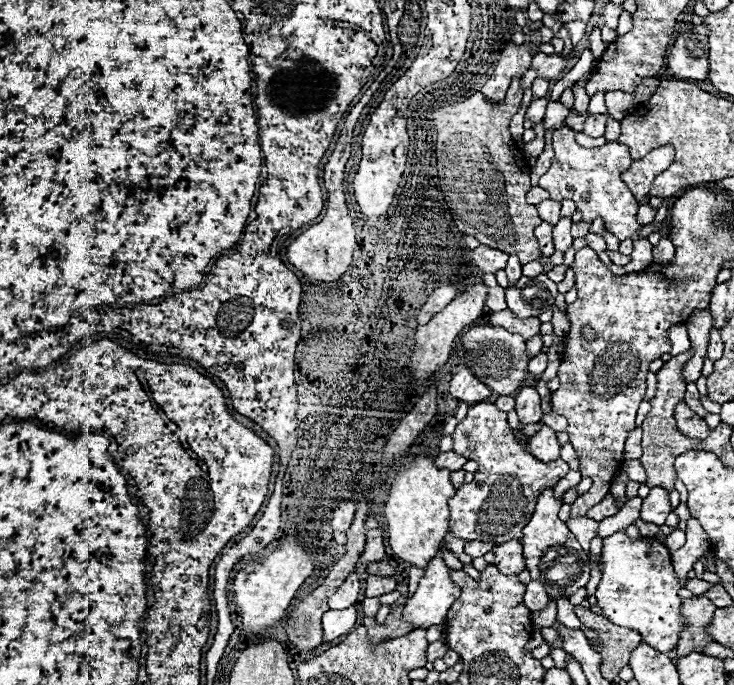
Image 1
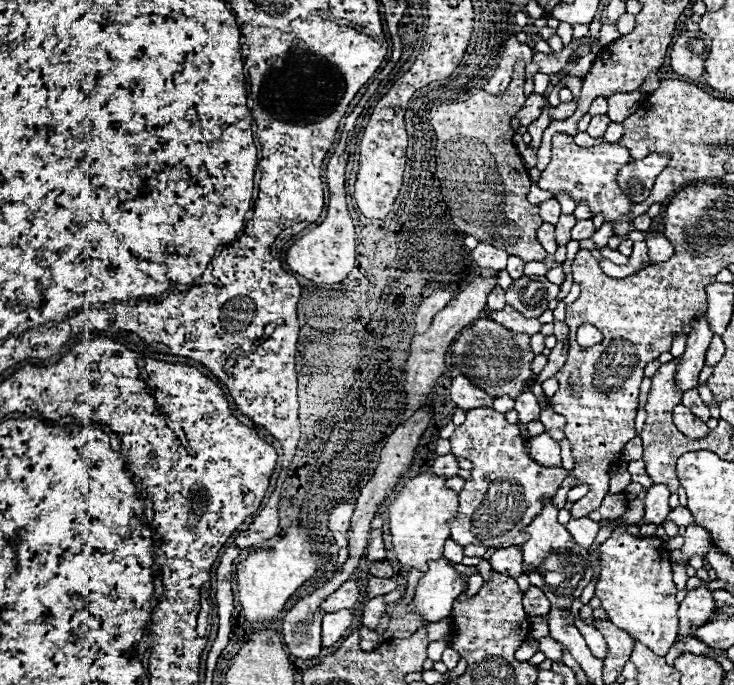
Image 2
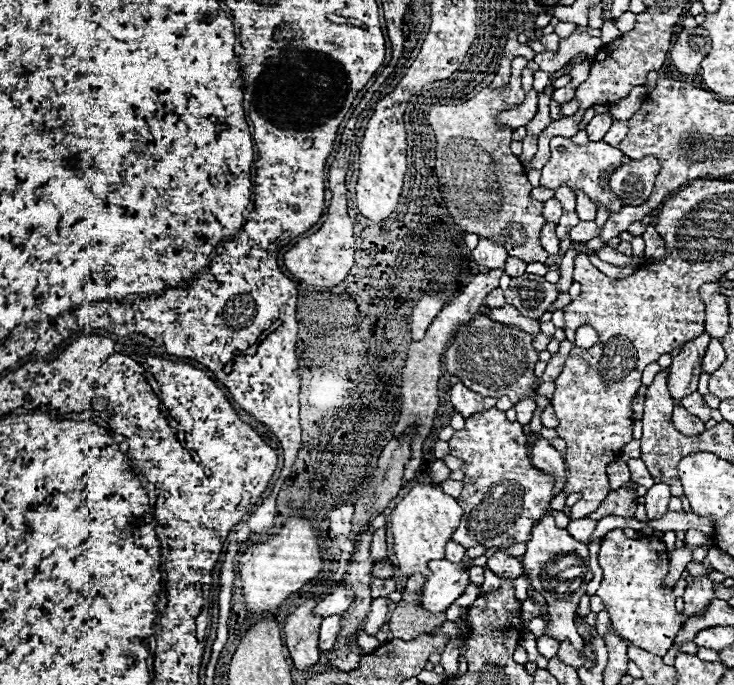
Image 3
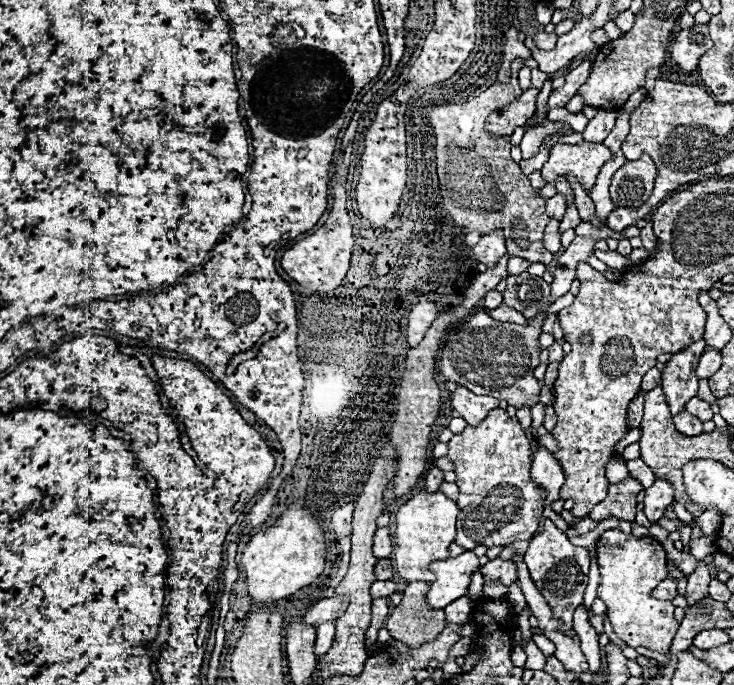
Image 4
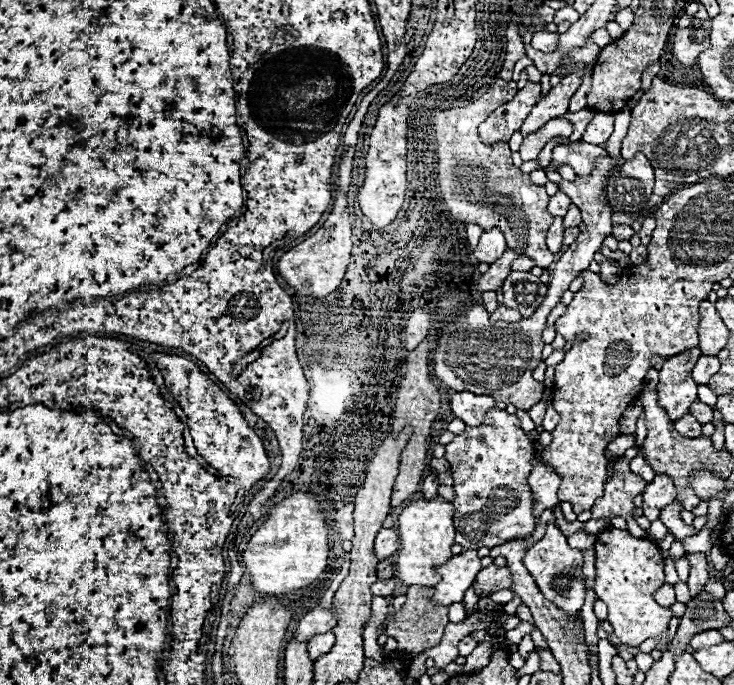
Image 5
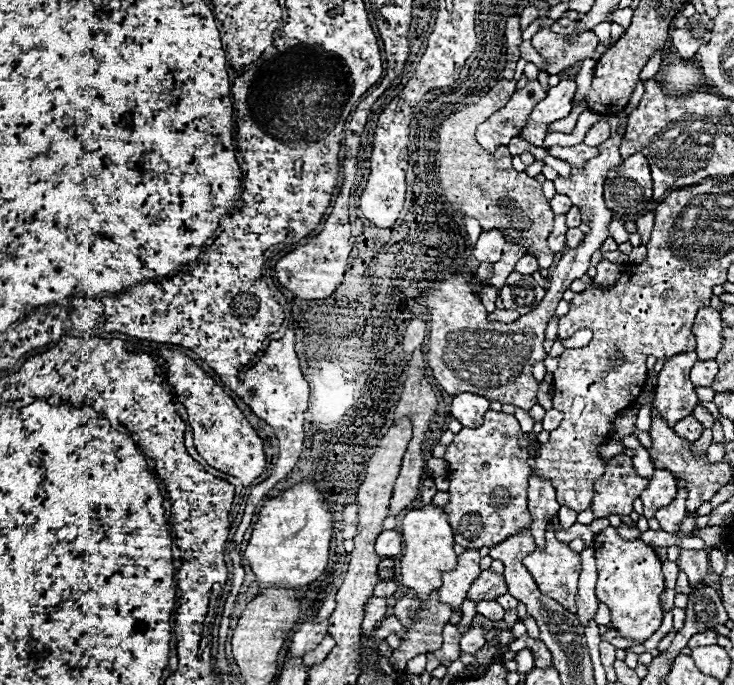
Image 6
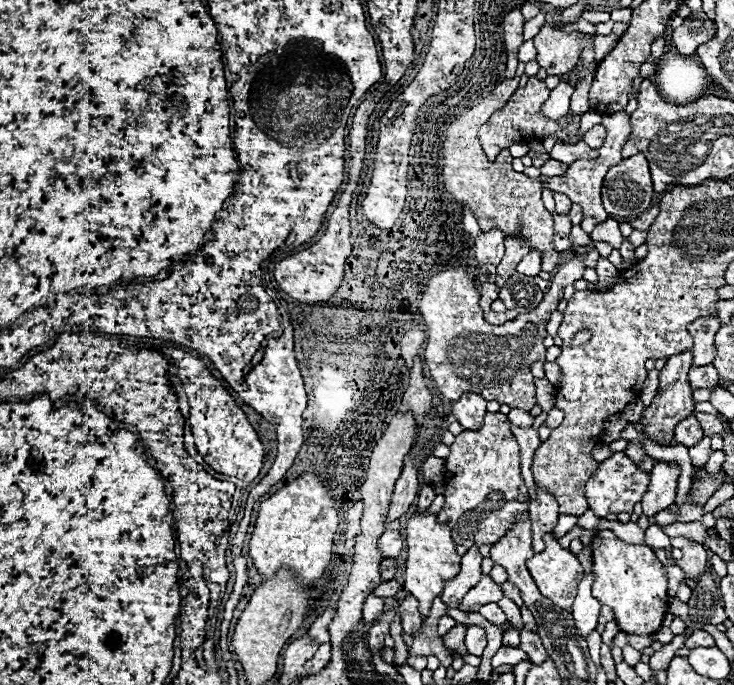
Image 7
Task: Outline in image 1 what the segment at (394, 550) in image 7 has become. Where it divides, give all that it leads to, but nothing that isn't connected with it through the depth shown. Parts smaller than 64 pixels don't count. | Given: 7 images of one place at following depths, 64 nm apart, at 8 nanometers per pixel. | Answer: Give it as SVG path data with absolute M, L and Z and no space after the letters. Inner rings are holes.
M380 528L370 530L370 532L366 534L366 550L364 550L364 554L360 556L360 562L362 562L362 564L380 562L382 558L385 558L385 555L382 530Z

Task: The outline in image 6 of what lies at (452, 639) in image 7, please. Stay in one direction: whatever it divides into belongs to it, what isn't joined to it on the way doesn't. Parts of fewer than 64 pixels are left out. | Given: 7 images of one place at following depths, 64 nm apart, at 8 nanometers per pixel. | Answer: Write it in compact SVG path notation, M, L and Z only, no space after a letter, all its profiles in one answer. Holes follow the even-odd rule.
M466 600L466 602L462 604L462 620L458 622L458 628L460 628L462 632L464 632L466 628L470 628L474 616L476 616L476 606L474 606L474 602Z

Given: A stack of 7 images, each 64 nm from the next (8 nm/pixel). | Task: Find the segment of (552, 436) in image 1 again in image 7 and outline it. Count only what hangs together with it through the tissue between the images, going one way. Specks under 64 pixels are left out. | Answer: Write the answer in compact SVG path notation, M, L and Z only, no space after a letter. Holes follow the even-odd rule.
M538 490L538 498L530 500L530 520L532 520L532 550L538 554L538 550L544 550L544 534L552 532L558 520L558 504L552 494Z

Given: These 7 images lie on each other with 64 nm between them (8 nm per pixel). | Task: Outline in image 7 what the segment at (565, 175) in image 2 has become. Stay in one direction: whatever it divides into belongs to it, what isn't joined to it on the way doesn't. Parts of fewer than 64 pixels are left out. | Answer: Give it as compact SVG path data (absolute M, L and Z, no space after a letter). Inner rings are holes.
M576 142L576 144L554 144L550 156L558 162L564 162L564 164L572 164L576 160L582 160L582 158L598 158L598 150L596 148L590 148L586 146L586 142Z

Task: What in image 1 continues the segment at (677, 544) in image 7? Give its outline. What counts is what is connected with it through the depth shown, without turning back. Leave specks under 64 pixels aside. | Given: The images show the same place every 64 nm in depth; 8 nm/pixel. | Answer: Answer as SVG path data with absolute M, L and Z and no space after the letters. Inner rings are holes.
M698 594L694 598L688 598L680 606L680 614L684 620L684 628L676 646L676 652L682 656L696 650L700 644L710 644L712 640L704 634L704 628L712 622L716 606L706 598L706 594Z

